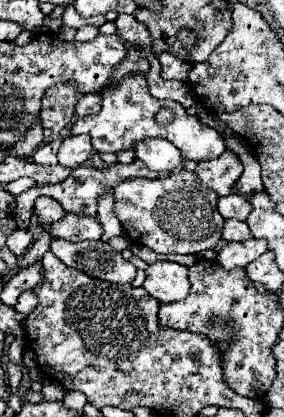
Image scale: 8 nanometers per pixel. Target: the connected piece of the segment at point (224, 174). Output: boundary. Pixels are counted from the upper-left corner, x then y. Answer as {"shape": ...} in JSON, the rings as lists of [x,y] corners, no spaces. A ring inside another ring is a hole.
{"shape":[[[224,151],[218,159],[212,161],[202,161],[196,167],[198,179],[212,191],[216,191],[220,197],[230,195],[236,179],[240,177],[240,159],[232,155],[232,151]]]}

